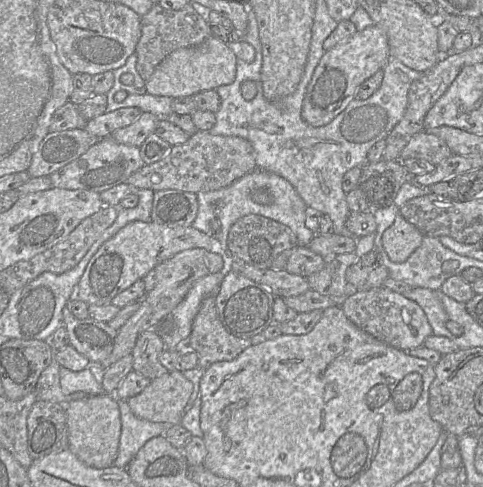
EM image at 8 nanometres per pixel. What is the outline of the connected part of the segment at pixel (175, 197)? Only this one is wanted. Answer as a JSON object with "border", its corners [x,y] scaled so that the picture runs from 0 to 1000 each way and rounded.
{"border":[[[358,388],[319,392],[313,454],[350,466],[389,466],[410,433],[408,398]]]}

